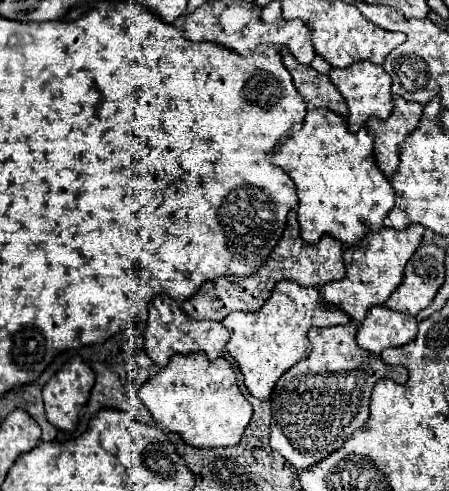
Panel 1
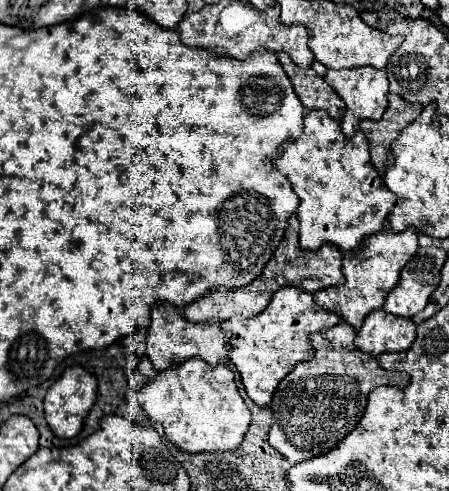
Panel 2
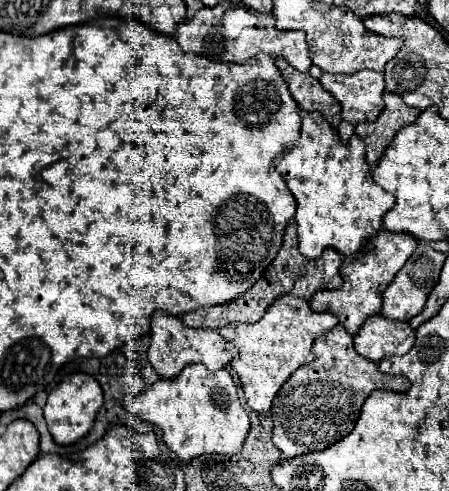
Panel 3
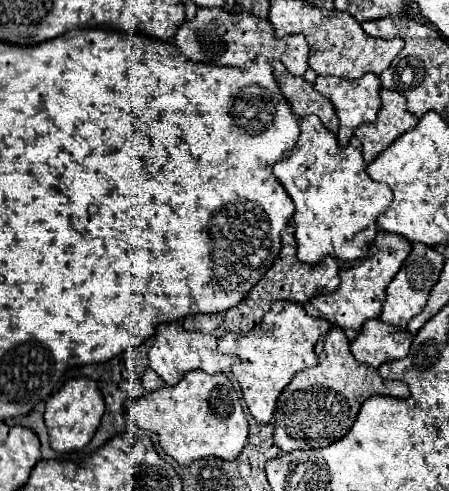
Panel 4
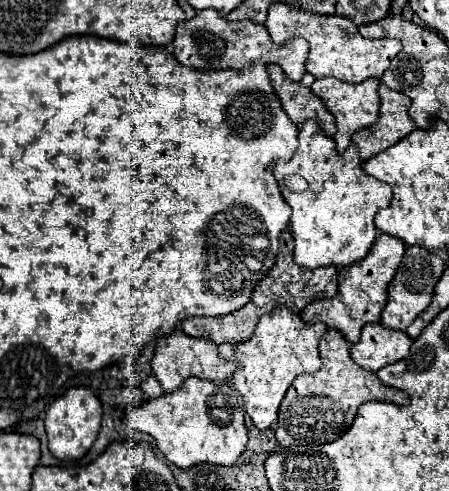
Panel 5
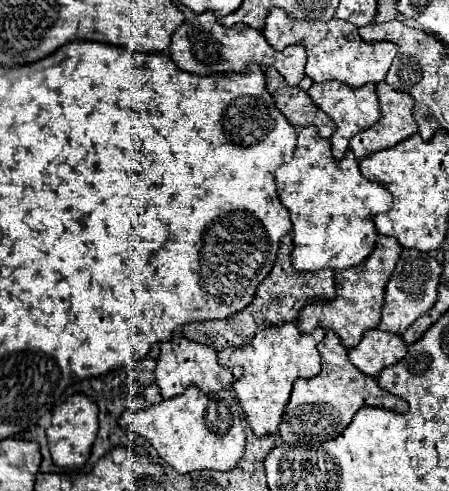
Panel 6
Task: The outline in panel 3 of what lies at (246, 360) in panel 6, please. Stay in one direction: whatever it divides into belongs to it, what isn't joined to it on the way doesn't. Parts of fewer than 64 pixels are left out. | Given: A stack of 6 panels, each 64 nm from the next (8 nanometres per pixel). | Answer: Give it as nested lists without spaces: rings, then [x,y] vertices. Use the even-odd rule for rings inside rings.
[[[284,294],[266,310],[266,314],[256,324],[230,324],[218,330],[226,340],[230,340],[232,346],[238,348],[238,358],[230,362],[230,368],[240,378],[248,408],[260,414],[268,414],[274,396],[290,378],[290,374],[314,360],[314,340],[320,334],[332,330],[336,324],[336,316],[328,312],[316,314],[308,308],[306,300]]]

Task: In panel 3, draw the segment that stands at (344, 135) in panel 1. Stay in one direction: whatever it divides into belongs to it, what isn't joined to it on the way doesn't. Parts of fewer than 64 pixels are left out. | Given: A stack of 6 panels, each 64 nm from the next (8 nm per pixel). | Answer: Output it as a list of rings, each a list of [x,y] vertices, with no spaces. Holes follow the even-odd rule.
[[[320,112],[302,116],[300,138],[288,154],[276,160],[276,172],[296,198],[298,250],[308,260],[316,260],[326,248],[334,248],[342,256],[360,252],[382,228],[384,214],[394,206],[394,196],[372,180],[360,136],[354,134],[348,144],[342,144],[338,132]]]

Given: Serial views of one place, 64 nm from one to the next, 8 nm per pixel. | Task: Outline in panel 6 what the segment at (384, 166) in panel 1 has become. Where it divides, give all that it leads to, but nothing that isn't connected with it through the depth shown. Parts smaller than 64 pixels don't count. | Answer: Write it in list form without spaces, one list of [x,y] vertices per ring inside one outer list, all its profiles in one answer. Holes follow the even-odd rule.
[[[378,82],[378,84],[376,84],[376,94],[378,94],[380,108],[382,108],[380,120],[378,120],[374,126],[358,132],[358,134],[350,140],[350,150],[354,152],[354,156],[356,156],[358,160],[362,160],[362,158],[366,158],[366,156],[370,156],[370,154],[374,154],[374,152],[378,152],[378,150],[392,148],[392,146],[396,146],[398,142],[402,142],[402,140],[406,140],[408,136],[412,136],[412,134],[418,132],[418,126],[416,126],[414,116],[412,116],[412,108],[414,108],[412,96],[408,96],[406,92],[394,90],[394,88],[392,88],[390,84],[386,84],[386,82]]]

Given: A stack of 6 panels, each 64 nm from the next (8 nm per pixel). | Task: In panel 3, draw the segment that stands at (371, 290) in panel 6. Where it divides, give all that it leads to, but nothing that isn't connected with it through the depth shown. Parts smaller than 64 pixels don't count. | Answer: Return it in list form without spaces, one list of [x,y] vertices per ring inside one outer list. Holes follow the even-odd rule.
[[[380,230],[372,238],[370,250],[362,250],[360,254],[356,254],[352,258],[346,258],[342,262],[340,274],[342,274],[344,284],[338,290],[320,290],[316,296],[312,296],[310,308],[314,312],[330,312],[330,314],[334,314],[340,320],[340,324],[354,336],[368,316],[380,314],[382,292],[386,290],[388,282],[394,280],[396,272],[406,264],[406,260],[414,252],[414,248],[416,248],[414,236]]]

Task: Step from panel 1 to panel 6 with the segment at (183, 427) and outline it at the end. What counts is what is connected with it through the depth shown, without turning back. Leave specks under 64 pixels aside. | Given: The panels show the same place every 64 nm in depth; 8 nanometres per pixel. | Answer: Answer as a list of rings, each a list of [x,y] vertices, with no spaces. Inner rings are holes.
[[[188,388],[180,396],[162,400],[146,410],[131,412],[125,410],[119,420],[124,430],[146,438],[158,452],[158,456],[172,466],[178,474],[190,474],[194,470],[232,470],[244,452],[244,428],[242,428],[242,408],[234,400],[232,390],[220,390],[210,396],[202,394],[198,388]]]

